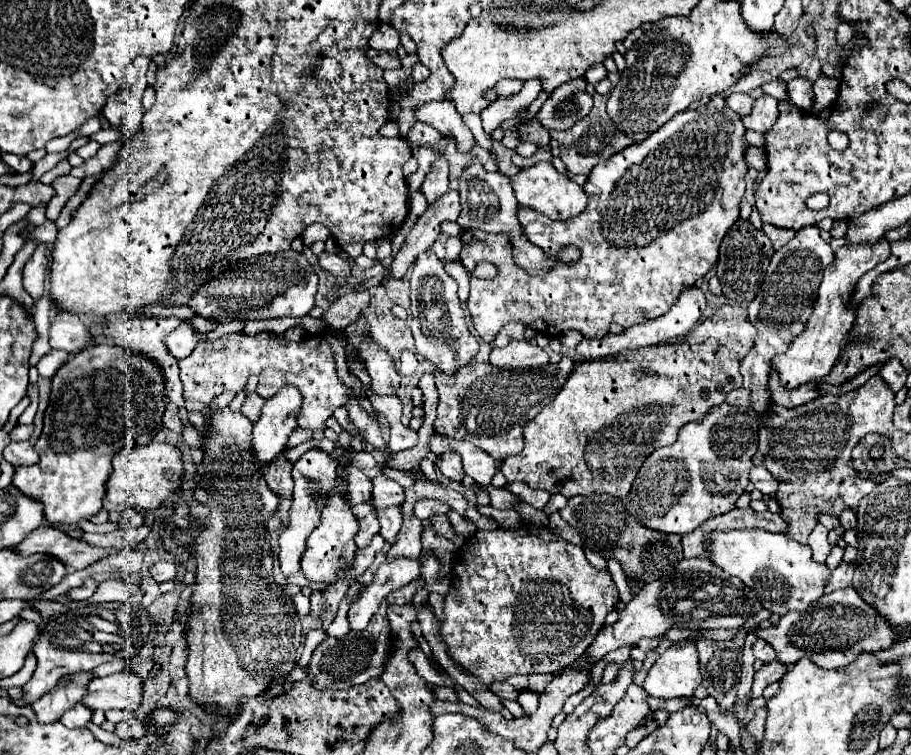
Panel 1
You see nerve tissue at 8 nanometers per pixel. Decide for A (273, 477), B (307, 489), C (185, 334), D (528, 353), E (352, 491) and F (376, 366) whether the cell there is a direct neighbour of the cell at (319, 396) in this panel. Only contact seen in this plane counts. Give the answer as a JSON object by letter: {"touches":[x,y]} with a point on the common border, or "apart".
{"A":"apart","B":"apart","C":{"touches":[191,352]},"D":"apart","E":"apart","F":"apart"}

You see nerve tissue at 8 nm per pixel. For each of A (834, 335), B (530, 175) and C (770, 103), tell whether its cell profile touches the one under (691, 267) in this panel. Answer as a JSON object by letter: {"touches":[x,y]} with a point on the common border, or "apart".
{"A":"apart","B":{"touches":[556,219]},"C":{"touches":[742,122]}}

